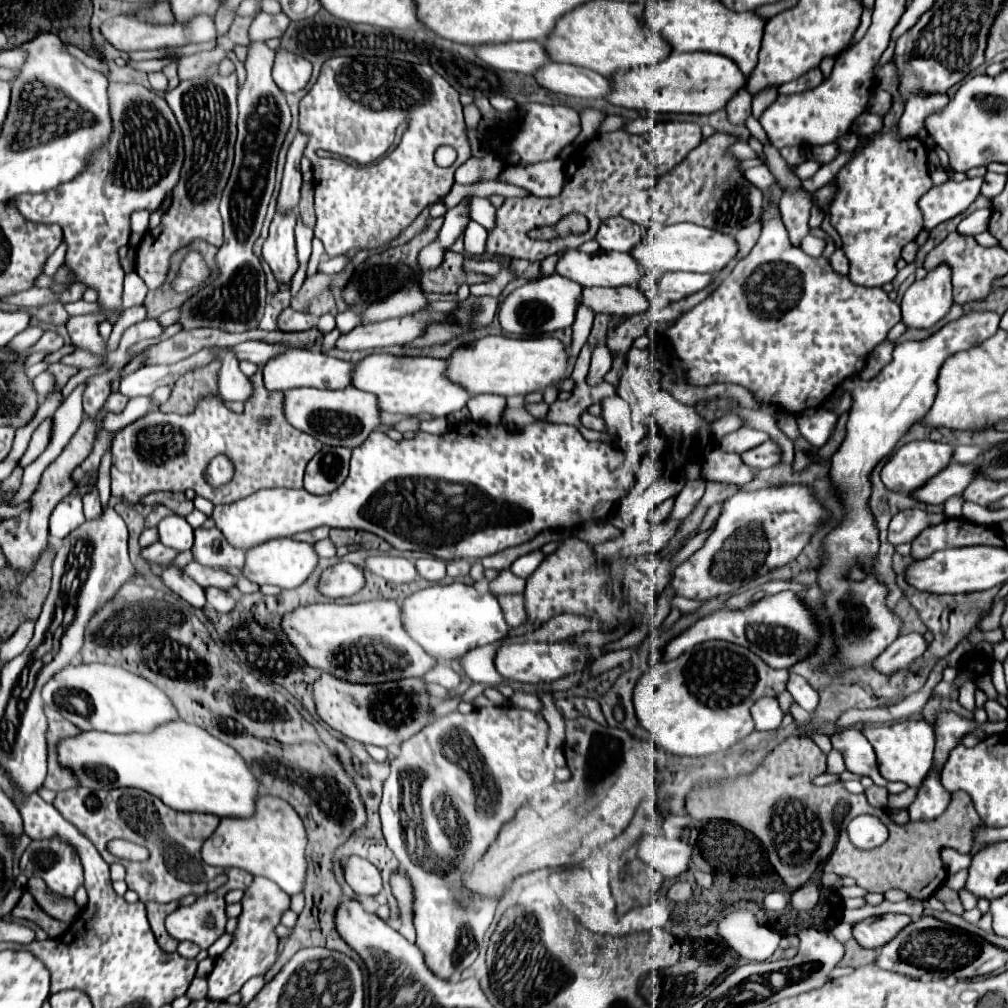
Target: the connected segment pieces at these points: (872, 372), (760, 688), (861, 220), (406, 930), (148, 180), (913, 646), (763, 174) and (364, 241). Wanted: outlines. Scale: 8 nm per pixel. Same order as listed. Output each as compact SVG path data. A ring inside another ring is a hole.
M883 342L881 346L877 346L877 348L873 350L873 354L869 356L869 360L867 360L867 364L865 364L865 368L861 370L859 376L861 376L863 380L875 378L875 376L881 372L881 368L891 362L891 352L893 352L893 344L891 344L891 342Z
M713 640L687 650L677 660L655 664L651 672L639 678L633 692L633 704L641 726L653 734L653 740L659 744L659 748L679 756L705 756L727 750L749 736L755 730L749 712L751 704L755 704L755 700L761 696L777 696L781 690L785 690L787 680L787 670L773 670L751 650Z
M897 124L885 134L873 134L867 142L861 142L851 160L833 178L837 192L829 202L829 222L839 232L843 252L849 260L849 280L857 286L877 288L891 282L897 274L895 262L901 258L901 248L917 238L923 230L923 214L917 206L919 198L931 190L933 182L927 170L927 148L919 144L919 138L903 138L897 132Z
M397 870L389 878L393 898L397 900L397 910L401 918L399 934L409 942L415 942L415 926L413 926L413 888L409 886L409 878L403 870Z
M109 82L109 114L113 122L111 136L103 146L97 148L97 154L91 154L87 168L79 176L69 182L63 182L51 192L21 194L19 198L9 200L31 222L59 224L63 228L67 244L65 266L73 276L67 284L53 284L51 292L61 294L71 284L83 282L99 296L97 304L103 308L101 312L73 316L67 324L71 342L79 348L103 354L109 366L109 372L87 380L87 388L83 394L83 408L87 416L97 414L105 404L107 396L111 394L109 382L119 376L119 370L132 358L129 348L139 340L157 338L159 334L163 334L163 328L157 320L143 320L125 330L115 352L107 352L105 342L97 332L97 326L105 320L109 310L119 310L121 306L125 272L119 262L117 250L129 242L131 214L141 209L156 211L165 194L177 184L183 162L183 140L179 124L163 96L141 84Z
M903 634L873 662L873 666L883 674L893 674L899 668L911 664L915 658L919 658L927 650L927 646L929 642L923 638L923 634Z
M757 166L757 168L745 170L745 178L747 178L749 182L753 182L753 184L755 184L757 188L761 188L761 190L767 190L769 186L777 184L777 178L769 172L767 166Z
M375 56L331 58L329 62L325 62L325 66L321 66L321 74L313 88L305 94L305 102L309 102L309 106L305 106L305 118L299 118L299 130L305 132L305 128L313 128L313 134L307 134L309 140L303 155L310 160L313 167L317 210L315 236L323 242L325 254L329 258L343 256L349 250L375 250L397 238L419 216L423 208L441 200L451 190L455 170L469 158L469 142L465 142L465 122L459 92L429 64L409 64L393 58ZM333 94L347 100L345 108L341 106L335 110L339 122L327 126L327 120L321 118L331 112L327 106ZM313 102L317 102L317 126L313 126ZM401 122L406 122L408 126L401 142L395 146L395 128ZM441 144L453 146L457 150L457 160L449 168L441 168L433 160L433 152ZM319 150L327 150L326 157L319 157Z

